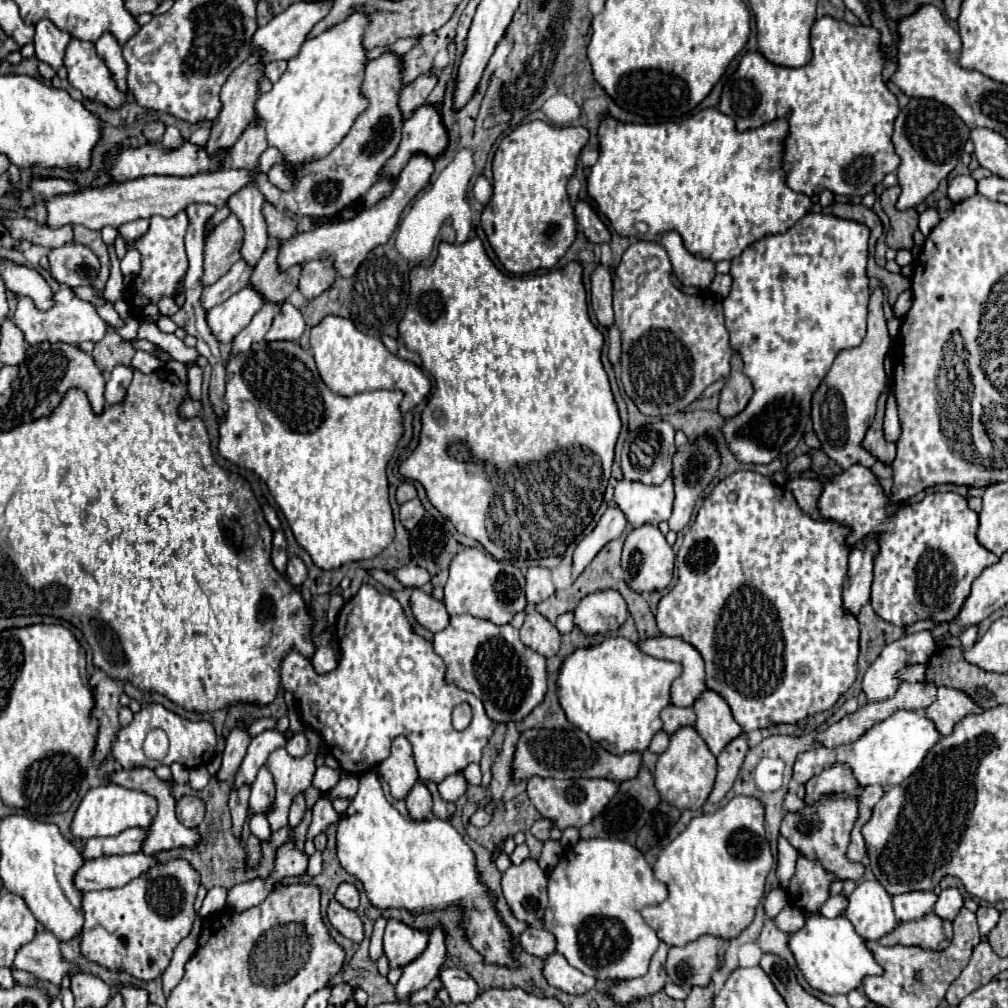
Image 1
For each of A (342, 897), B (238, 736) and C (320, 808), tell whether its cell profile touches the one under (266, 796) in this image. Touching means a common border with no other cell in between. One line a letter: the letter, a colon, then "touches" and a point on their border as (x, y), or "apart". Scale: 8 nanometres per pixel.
A: apart
B: apart
C: apart

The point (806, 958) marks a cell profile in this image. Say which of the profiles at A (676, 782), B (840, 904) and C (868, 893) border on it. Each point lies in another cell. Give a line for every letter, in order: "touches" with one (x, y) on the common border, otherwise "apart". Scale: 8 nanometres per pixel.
A: apart
B: touches (830, 917)
C: touches (853, 927)

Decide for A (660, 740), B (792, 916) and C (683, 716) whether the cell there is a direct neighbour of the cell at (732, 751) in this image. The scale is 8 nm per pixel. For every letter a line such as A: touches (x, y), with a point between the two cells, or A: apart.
A: apart
B: apart
C: apart

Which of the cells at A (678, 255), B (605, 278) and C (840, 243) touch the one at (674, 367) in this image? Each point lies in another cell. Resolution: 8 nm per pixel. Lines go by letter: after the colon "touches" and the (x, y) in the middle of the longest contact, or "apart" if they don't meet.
A: touches (667, 256)
B: touches (612, 297)
C: touches (726, 328)

